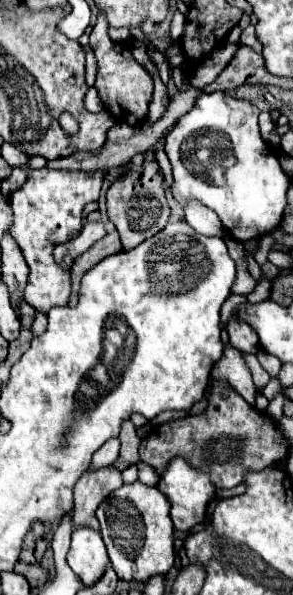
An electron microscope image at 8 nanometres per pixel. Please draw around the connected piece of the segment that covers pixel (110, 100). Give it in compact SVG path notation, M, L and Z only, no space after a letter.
M104 23L94 25L94 29L90 33L90 45L94 47L98 67L100 67L94 87L98 91L98 97L104 105L104 109L116 121L118 121L118 113L120 113L120 121L124 121L128 125L144 121L146 113L148 113L148 103L152 101L152 77L150 77L150 73L132 57L132 51L130 51L128 43L110 41Z

